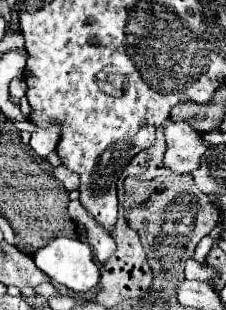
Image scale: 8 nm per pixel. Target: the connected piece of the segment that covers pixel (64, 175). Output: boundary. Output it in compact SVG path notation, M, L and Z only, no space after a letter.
M58 166L54 174L56 174L56 178L64 184L66 190L78 190L78 176L76 176L74 172L70 172L70 170L64 168L64 166Z

